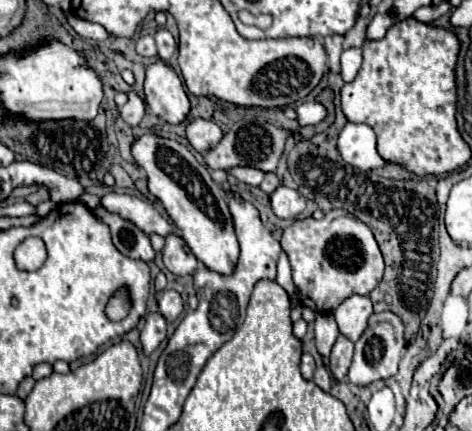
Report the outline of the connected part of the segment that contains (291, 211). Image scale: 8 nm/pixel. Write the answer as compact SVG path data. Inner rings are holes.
M280 184L272 194L270 194L270 206L274 210L274 214L278 218L296 218L298 214L304 212L306 208L306 198L294 190L294 188L288 188L284 184Z

